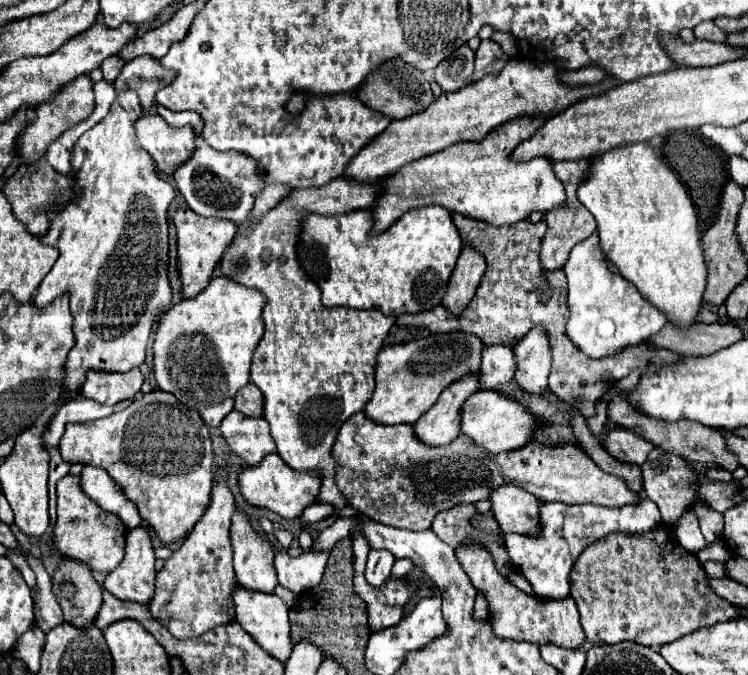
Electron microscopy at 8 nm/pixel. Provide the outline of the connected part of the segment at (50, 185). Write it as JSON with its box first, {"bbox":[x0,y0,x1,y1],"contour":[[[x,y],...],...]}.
{"bbox":[2,159,74,237],"contour":[[[44,159],[38,161],[36,165],[22,165],[18,167],[18,171],[6,181],[6,185],[2,187],[2,193],[6,195],[6,199],[10,201],[12,205],[12,211],[16,215],[16,219],[36,237],[42,237],[50,223],[48,223],[48,217],[46,217],[46,211],[52,203],[60,201],[60,203],[68,203],[72,199],[72,181],[74,177],[72,175],[58,175],[50,163],[46,163]]]}

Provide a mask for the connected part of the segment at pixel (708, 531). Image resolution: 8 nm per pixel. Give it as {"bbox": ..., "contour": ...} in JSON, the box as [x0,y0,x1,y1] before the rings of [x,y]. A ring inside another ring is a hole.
{"bbox":[694,507,722,543],"contour":[[[698,507],[698,511],[694,511],[698,515],[698,521],[700,521],[700,529],[702,529],[702,535],[708,543],[714,543],[722,537],[722,515],[720,513],[712,513],[712,511],[702,511],[702,507]]]}

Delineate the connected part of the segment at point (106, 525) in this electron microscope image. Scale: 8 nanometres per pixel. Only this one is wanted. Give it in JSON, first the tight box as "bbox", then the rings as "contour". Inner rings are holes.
{"bbox":[52,475,126,573],"contour":[[[66,475],[56,483],[58,491],[58,519],[54,525],[54,543],[52,553],[60,559],[76,559],[90,567],[90,571],[110,573],[124,555],[126,543],[126,529],[114,515],[106,515],[94,507],[94,501],[88,499],[82,489],[78,487],[76,475]]]}

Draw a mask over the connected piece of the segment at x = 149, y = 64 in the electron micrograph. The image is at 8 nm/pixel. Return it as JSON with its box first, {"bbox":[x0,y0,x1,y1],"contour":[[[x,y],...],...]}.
{"bbox":[114,55,176,111],"contour":[[[142,55],[138,59],[128,61],[122,67],[120,75],[114,81],[114,87],[116,87],[116,91],[136,89],[136,93],[142,101],[142,109],[148,111],[150,105],[154,103],[154,95],[158,93],[158,89],[164,83],[170,85],[174,79],[176,79],[176,71],[164,67],[152,55]]]}

